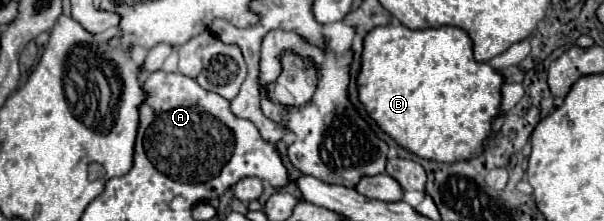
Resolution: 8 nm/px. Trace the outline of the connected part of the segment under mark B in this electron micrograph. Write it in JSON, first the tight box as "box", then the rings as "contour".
{"box":[357,26,503,162],"contour":[[[377,26],[363,40],[361,70],[357,76],[359,102],[377,126],[399,146],[419,158],[437,162],[459,162],[481,154],[491,122],[499,114],[503,76],[485,62],[473,58],[473,42],[465,30],[455,26],[409,30],[405,26]]]}

